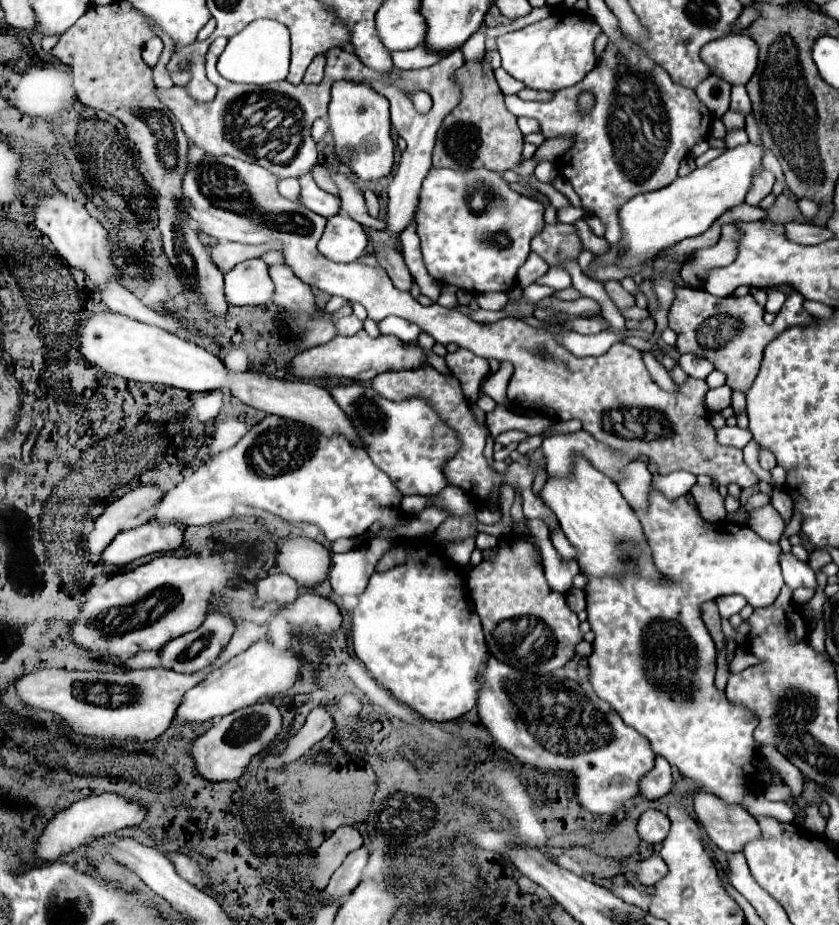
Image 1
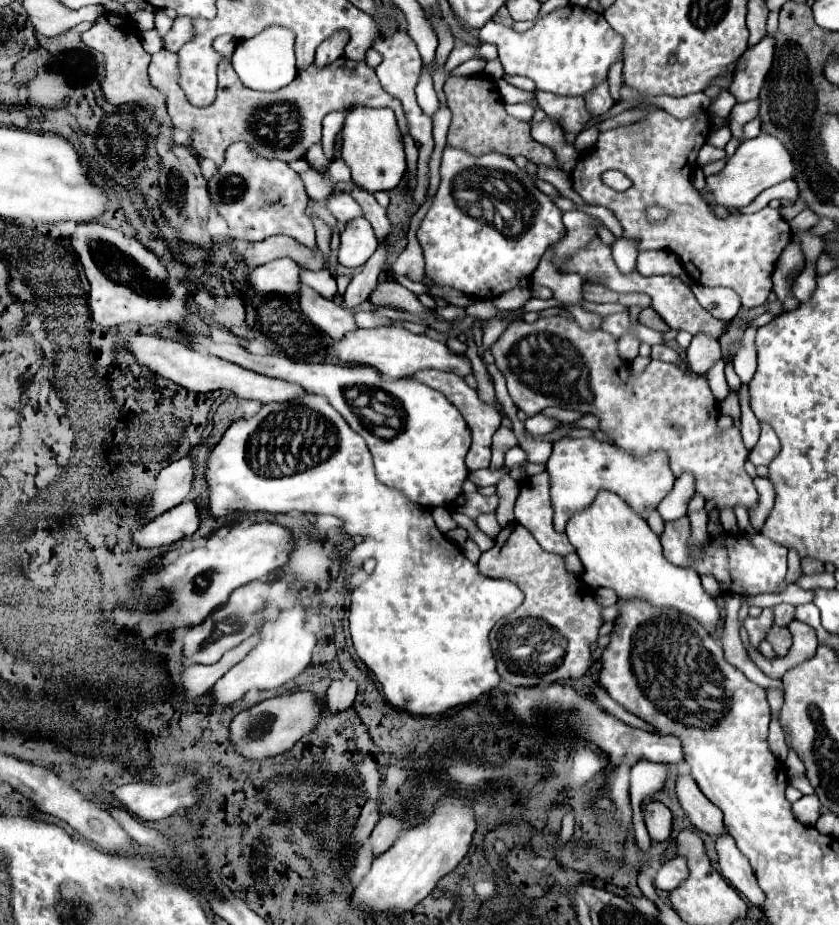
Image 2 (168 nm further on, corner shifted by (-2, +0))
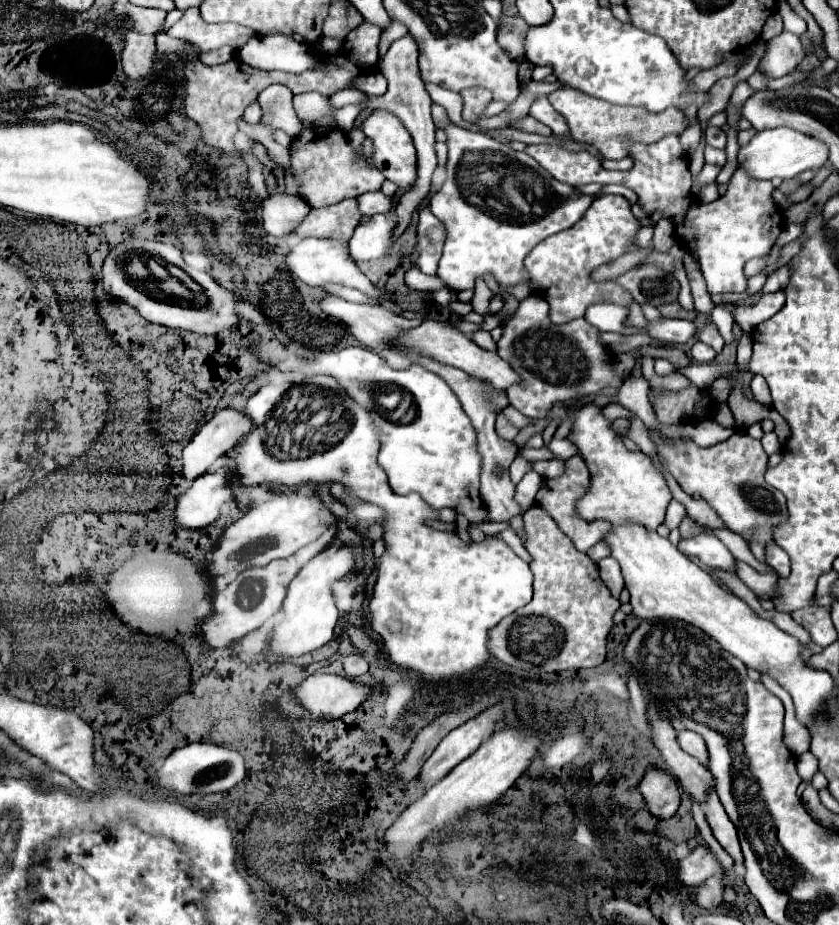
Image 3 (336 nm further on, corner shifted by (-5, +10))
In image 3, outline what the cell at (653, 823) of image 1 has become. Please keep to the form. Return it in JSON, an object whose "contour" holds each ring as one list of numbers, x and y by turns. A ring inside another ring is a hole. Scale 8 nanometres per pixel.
{"contour":[[658,765,648,767,640,783,640,793,644,795,650,813,660,819,670,819,680,805,680,789,676,777]]}

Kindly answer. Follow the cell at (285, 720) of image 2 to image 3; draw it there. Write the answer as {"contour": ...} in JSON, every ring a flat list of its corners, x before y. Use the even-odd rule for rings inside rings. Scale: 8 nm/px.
{"contour":[[310,675,294,693,312,719,338,719,356,711,372,695,372,687,342,675]]}

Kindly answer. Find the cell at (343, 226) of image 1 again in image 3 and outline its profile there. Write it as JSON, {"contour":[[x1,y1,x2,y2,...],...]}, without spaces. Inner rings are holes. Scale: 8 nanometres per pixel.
{"contour":[[388,215,364,217,350,239,350,255,358,261,374,261,390,253,392,249,392,231,396,221]]}

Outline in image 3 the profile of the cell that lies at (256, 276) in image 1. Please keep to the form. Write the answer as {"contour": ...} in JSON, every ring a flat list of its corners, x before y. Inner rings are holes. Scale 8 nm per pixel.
{"contour":[[308,237,304,239,298,247,294,247,288,255,286,255,286,263,290,267,292,273,298,275,298,279,302,279,306,285,312,287,324,287,328,283,338,283,338,285,346,285,358,291,364,291,368,297,384,297,378,287,374,287,370,283,370,279,356,267,356,263,350,259,348,255,348,243,342,239,318,239,318,237]]}

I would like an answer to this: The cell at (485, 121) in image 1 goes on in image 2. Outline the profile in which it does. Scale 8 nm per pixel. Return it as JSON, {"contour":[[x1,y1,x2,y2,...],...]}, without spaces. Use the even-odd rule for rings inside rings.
{"contour":[[477,73,471,77,449,77,445,81,445,97,447,107,453,113,449,131,447,131,447,143,449,147,457,147,469,155,485,155,485,153,499,153,509,159,523,155,535,165,545,165,551,169,559,169,557,157,549,147,539,145,529,135,531,125,525,121,519,121,505,111,505,103,501,101,499,91,495,89,495,79,487,73]]}

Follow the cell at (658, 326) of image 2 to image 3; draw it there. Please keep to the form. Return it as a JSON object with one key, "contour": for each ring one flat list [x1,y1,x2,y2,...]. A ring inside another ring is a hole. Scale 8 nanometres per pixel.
{"contour":[[670,303,670,305,662,305,660,307,662,317,670,317,670,319,696,319,696,311,686,311,680,303]]}

